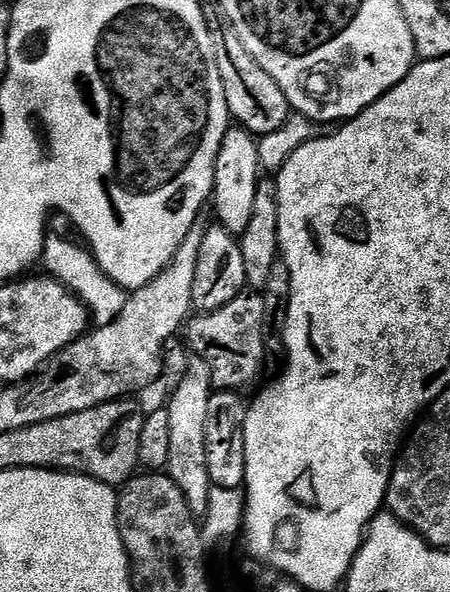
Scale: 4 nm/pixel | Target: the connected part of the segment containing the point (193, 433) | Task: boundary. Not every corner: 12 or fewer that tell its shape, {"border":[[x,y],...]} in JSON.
{"border":[[187,370],[165,407],[165,472],[196,514],[212,483],[205,422],[213,395],[206,371]]}

